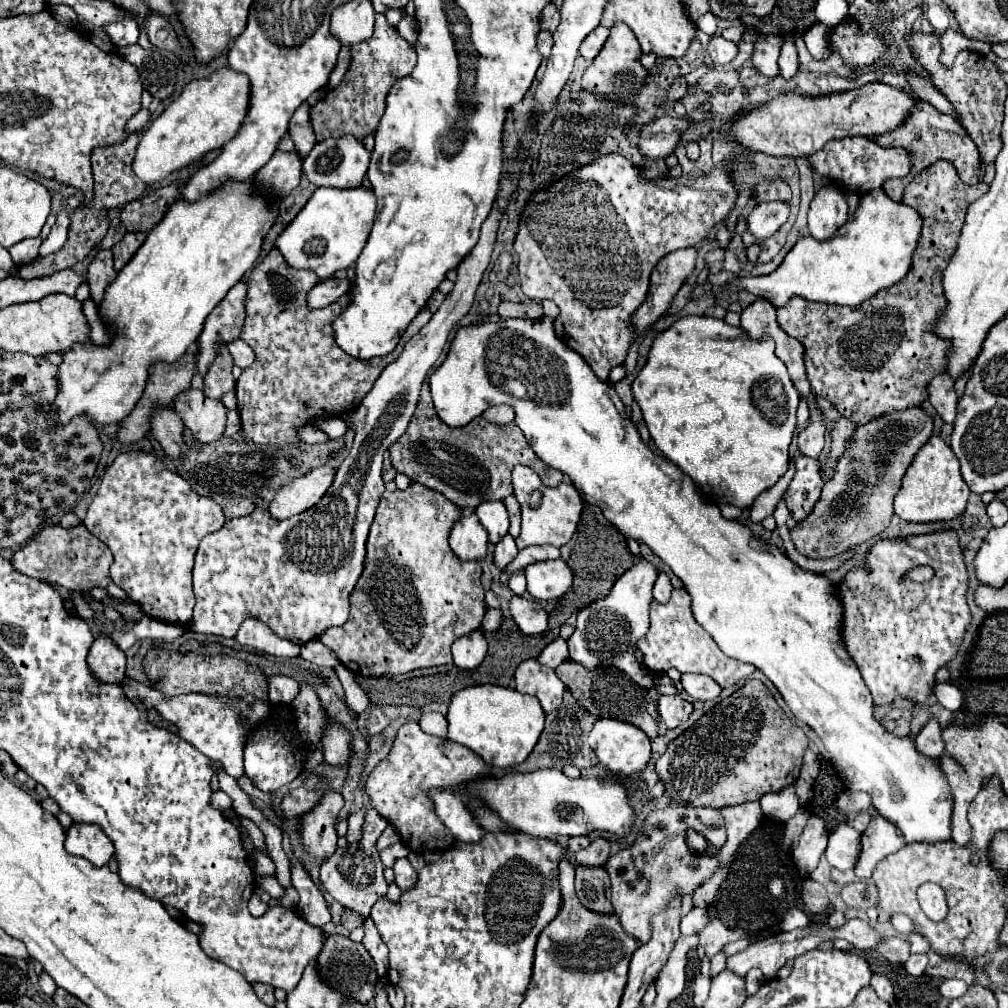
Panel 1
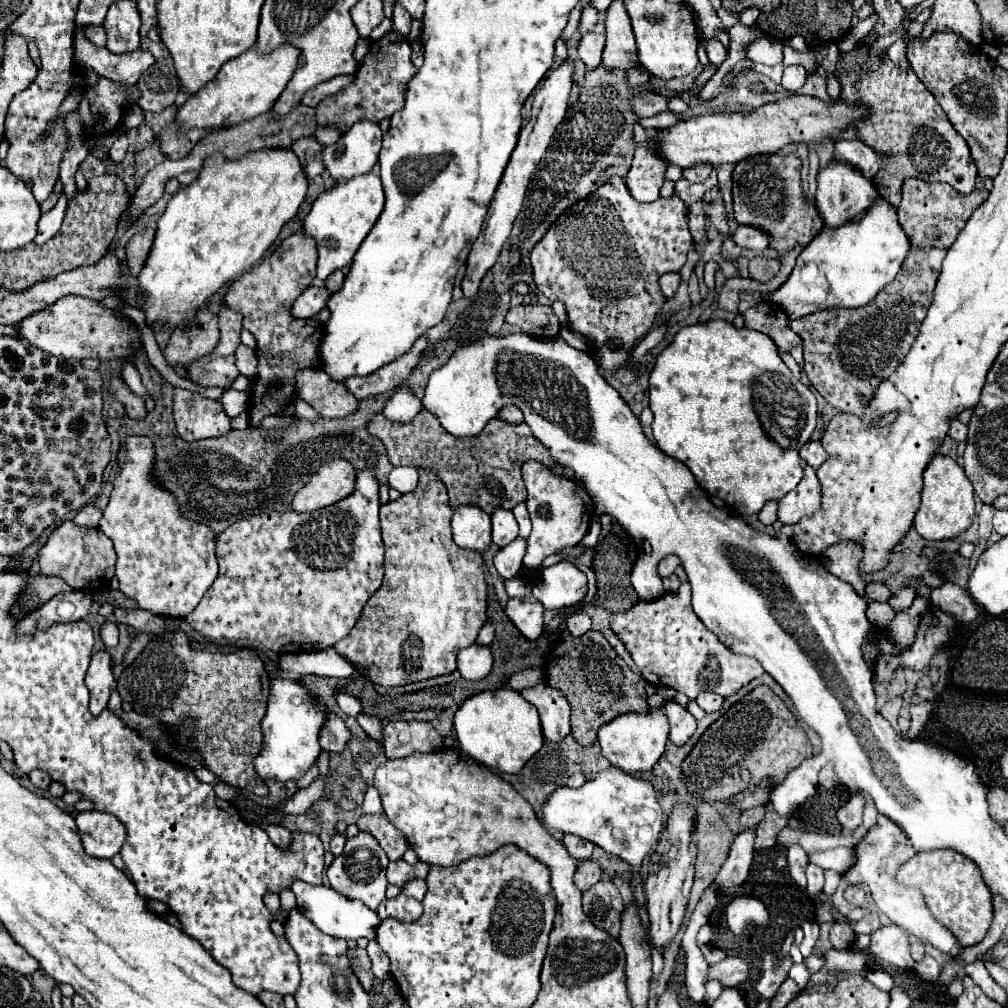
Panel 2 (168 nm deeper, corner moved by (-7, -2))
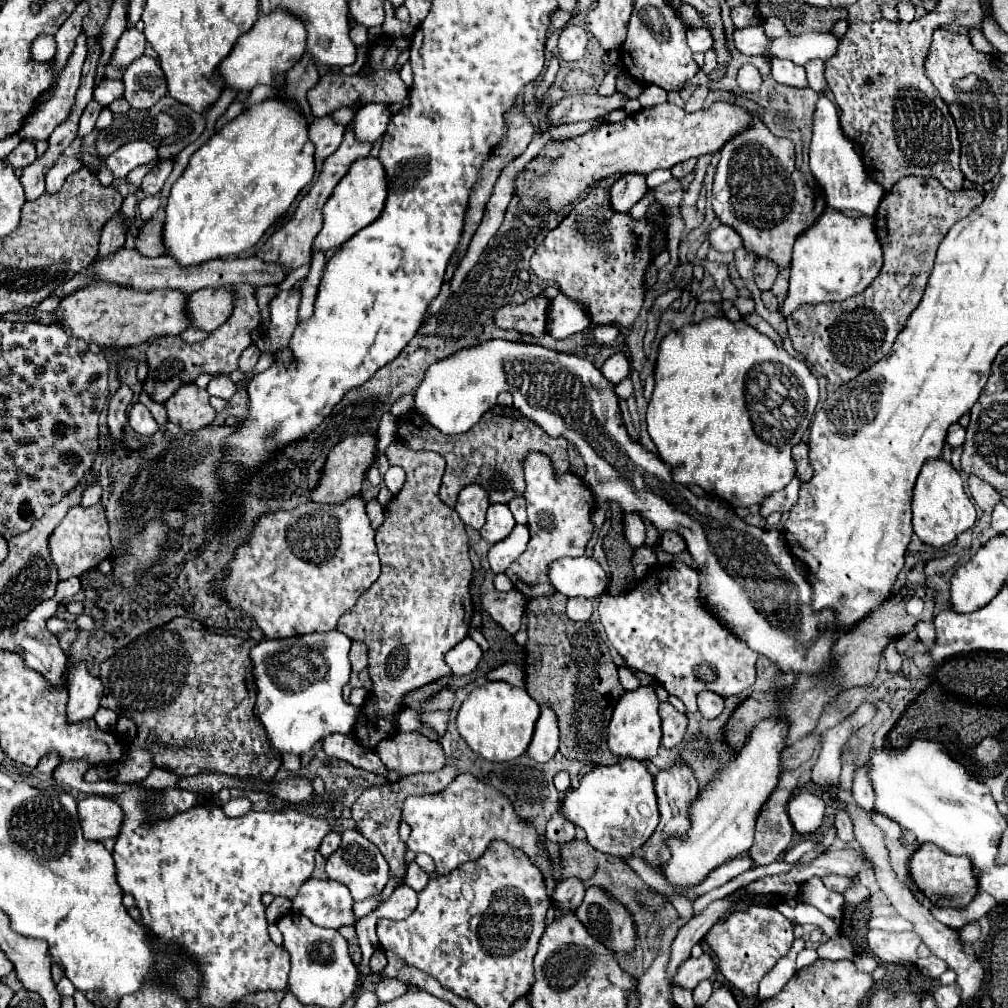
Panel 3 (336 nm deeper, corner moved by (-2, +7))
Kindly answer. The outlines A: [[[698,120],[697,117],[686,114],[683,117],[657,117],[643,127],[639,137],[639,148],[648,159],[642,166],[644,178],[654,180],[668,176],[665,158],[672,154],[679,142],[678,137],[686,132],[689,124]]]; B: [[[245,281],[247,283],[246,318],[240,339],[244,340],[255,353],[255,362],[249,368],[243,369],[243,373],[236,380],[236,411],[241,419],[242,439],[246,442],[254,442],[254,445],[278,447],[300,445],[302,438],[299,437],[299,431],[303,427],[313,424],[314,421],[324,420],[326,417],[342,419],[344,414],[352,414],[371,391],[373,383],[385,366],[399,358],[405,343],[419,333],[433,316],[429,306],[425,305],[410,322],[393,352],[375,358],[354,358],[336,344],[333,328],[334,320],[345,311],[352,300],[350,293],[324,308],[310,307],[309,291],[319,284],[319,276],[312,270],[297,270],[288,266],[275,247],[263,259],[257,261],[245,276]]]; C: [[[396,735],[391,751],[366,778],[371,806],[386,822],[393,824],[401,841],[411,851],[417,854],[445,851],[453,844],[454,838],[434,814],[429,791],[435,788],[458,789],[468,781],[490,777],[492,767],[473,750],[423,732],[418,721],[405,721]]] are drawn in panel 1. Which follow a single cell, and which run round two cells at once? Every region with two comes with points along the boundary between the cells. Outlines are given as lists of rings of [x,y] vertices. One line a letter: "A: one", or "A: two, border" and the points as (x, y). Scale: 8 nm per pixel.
A: one
B: one
C: one

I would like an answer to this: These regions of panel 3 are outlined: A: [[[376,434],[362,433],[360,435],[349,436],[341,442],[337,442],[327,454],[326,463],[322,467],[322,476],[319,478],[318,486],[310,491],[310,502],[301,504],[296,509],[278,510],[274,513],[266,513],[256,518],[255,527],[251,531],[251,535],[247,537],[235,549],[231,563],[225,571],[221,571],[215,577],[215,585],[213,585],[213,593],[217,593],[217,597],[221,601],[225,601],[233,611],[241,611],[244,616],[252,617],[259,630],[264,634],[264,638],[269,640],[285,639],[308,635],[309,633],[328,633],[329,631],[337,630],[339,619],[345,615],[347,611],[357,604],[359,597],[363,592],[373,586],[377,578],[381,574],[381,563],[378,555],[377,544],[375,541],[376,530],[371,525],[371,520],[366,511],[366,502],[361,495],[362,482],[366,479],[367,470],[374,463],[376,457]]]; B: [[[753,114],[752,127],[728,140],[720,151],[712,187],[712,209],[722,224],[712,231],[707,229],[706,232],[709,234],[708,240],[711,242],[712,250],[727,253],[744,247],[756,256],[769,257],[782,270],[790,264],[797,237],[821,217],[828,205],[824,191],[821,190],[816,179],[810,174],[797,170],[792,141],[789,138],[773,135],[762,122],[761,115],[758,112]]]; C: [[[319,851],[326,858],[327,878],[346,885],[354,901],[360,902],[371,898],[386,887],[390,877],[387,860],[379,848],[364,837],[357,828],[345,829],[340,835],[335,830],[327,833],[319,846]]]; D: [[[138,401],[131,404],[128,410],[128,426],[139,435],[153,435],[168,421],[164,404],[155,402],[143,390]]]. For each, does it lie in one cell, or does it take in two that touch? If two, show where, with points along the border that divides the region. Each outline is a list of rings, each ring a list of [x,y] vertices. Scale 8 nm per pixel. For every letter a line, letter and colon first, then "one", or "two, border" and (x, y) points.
A: two, border (359, 492), (338, 503), (310, 501)
B: two, border (722, 224), (730, 226), (739, 235), (744, 246)
C: two, border (340, 834), (338, 847), (325, 857)
D: two, border (139, 402), (149, 411), (159, 426)

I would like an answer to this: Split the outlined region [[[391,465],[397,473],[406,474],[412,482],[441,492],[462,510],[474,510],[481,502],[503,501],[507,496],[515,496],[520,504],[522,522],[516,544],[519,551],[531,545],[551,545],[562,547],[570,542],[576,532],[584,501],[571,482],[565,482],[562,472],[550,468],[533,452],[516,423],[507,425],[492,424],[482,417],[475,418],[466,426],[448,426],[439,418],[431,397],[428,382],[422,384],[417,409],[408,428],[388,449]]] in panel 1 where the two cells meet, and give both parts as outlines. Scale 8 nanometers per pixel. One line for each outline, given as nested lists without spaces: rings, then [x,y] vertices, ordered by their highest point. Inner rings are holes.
[[[428,382],[422,384],[417,409],[408,424],[407,430],[389,446],[388,452],[391,465],[397,470],[397,473],[406,474],[412,482],[427,486],[430,490],[441,492],[445,498],[453,504],[457,504],[462,510],[474,510],[481,502],[503,501],[507,496],[512,496],[512,471],[518,464],[533,469],[546,486],[557,486],[564,481],[565,477],[562,472],[550,468],[537,457],[516,423],[492,424],[482,417],[477,417],[466,426],[452,427],[445,424],[433,406]]]
[[[518,464],[512,471],[512,496],[519,502],[522,514],[520,534],[516,539],[519,551],[531,545],[562,547],[570,542],[584,507],[581,494],[571,482],[562,481],[554,487],[546,486],[533,469]]]

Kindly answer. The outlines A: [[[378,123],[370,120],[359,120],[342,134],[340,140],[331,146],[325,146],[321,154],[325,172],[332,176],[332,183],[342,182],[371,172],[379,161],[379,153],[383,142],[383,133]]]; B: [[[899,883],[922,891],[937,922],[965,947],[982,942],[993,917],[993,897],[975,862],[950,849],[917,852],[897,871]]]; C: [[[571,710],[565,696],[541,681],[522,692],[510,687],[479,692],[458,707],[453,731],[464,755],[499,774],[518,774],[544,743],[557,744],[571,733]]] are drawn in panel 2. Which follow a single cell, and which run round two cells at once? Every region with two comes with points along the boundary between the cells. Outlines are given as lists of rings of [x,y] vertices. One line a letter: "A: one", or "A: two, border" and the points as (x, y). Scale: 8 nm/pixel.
A: one
B: one
C: two, border (521, 692), (537, 711), (541, 725), (541, 734), (545, 742)

